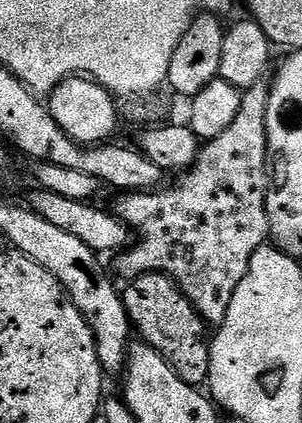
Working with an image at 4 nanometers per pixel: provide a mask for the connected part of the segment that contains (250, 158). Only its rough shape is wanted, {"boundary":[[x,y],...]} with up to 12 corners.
{"boundary":[[267,81],[172,187],[124,192],[124,280],[219,328],[269,241]]}

